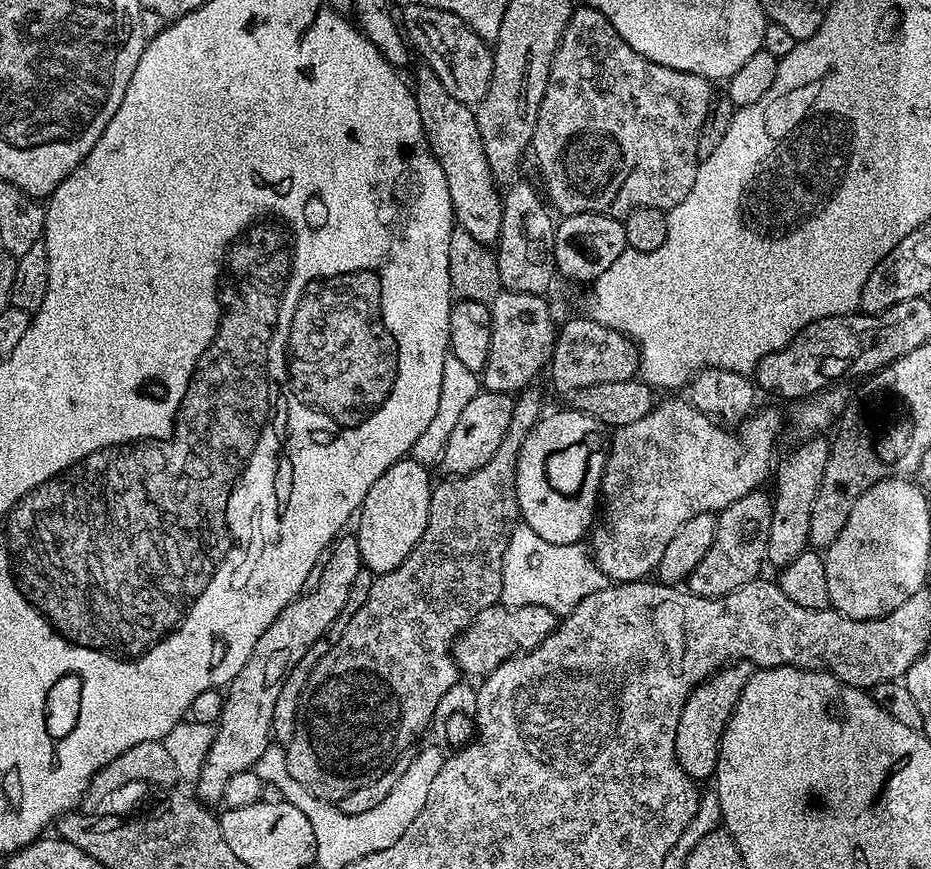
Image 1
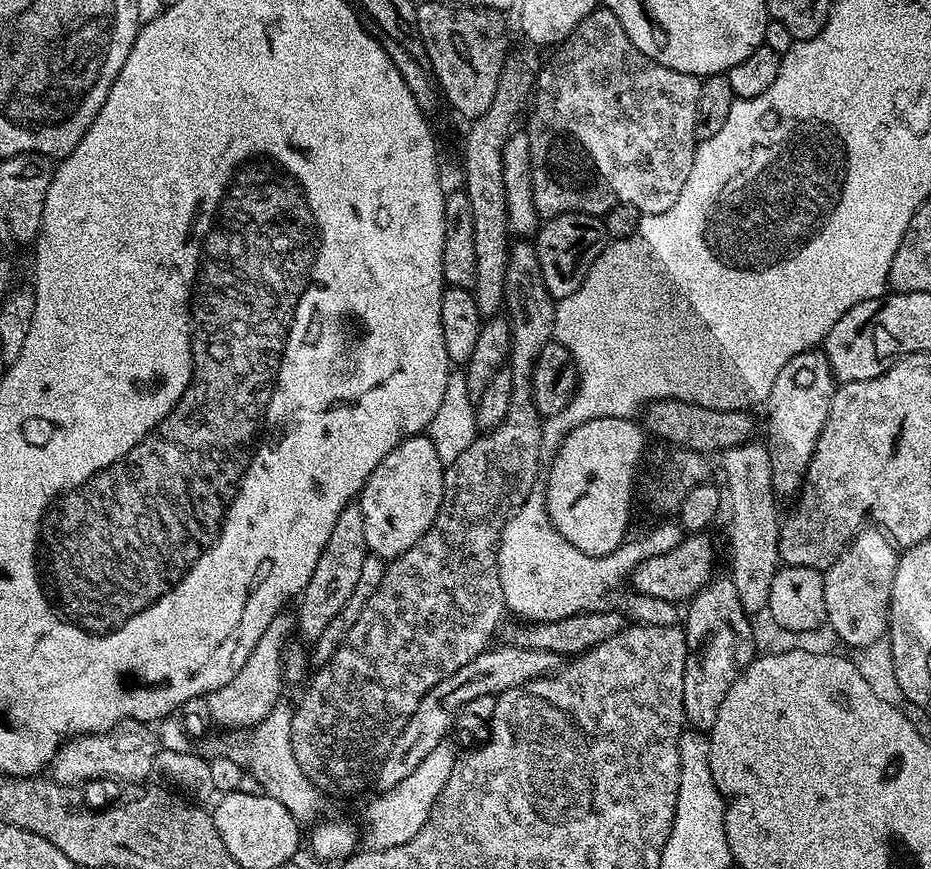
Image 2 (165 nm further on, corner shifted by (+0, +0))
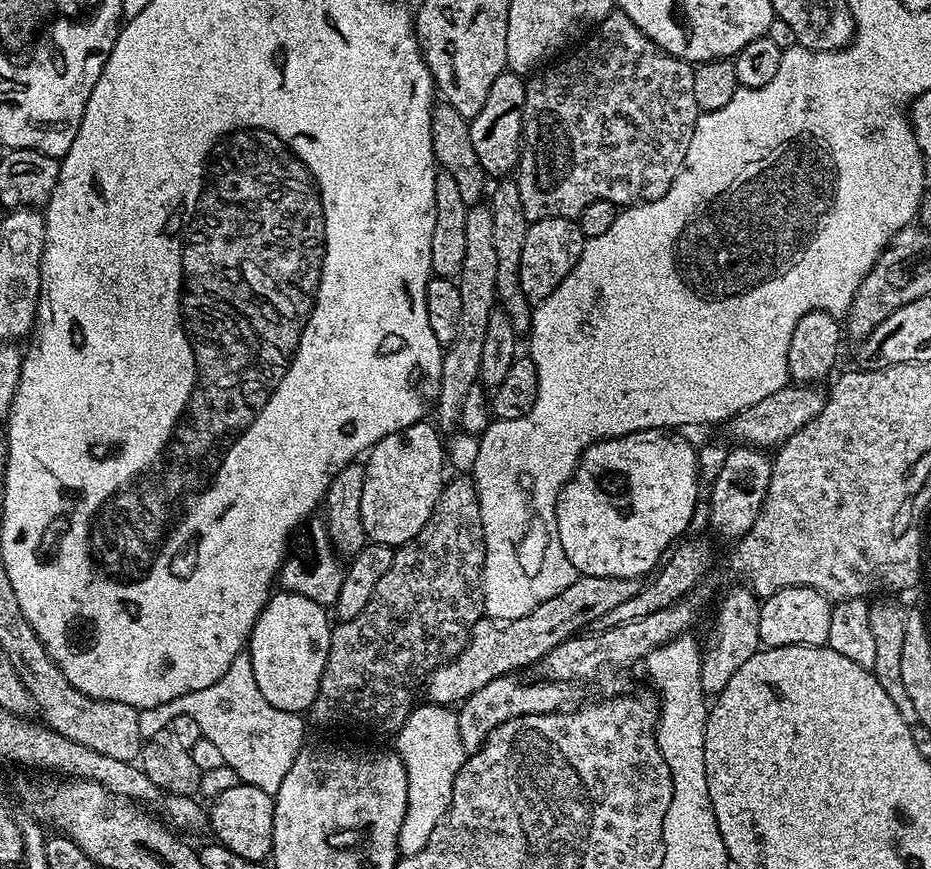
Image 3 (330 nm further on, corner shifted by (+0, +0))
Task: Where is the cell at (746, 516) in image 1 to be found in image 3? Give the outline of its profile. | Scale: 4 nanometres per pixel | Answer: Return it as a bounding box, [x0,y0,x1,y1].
[426,575,641,706]

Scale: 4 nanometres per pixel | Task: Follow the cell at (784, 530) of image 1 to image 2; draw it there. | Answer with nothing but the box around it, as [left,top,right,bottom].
[766,350,838,497]

